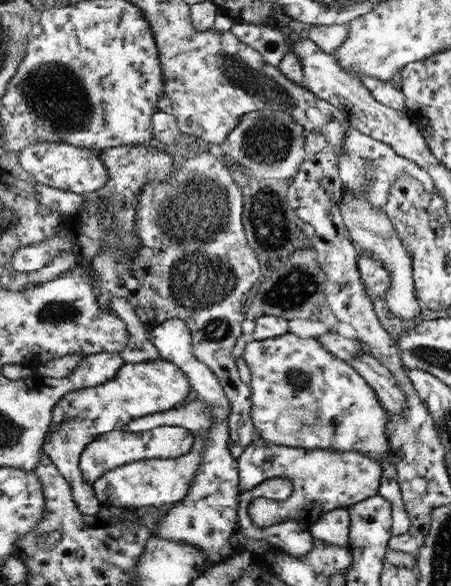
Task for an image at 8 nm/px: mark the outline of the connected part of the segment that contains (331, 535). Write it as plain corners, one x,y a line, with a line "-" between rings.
346,508
325,512
310,525
312,537
325,541
327,546
347,548
351,543
351,515

